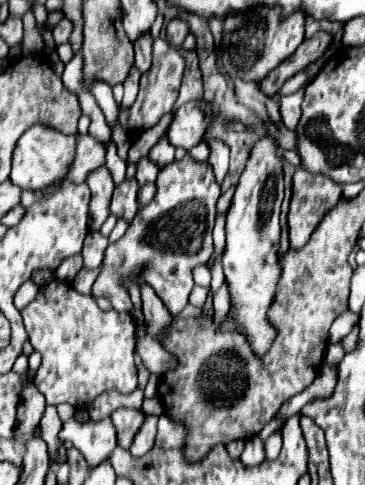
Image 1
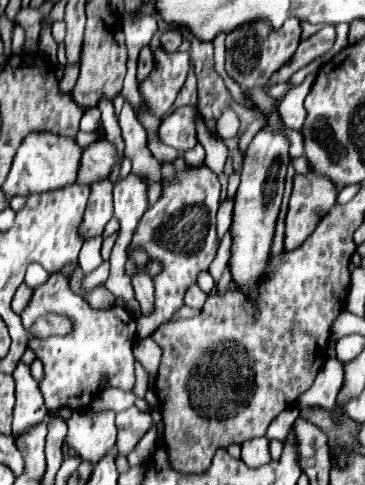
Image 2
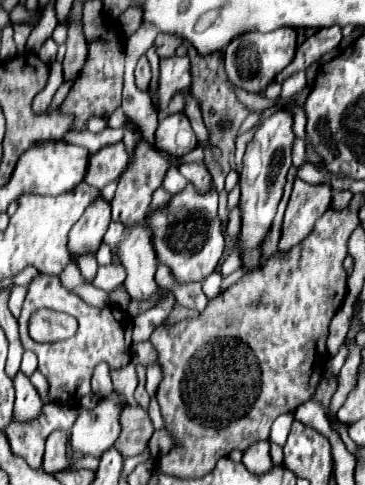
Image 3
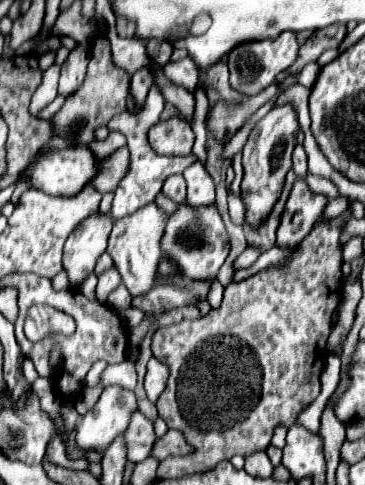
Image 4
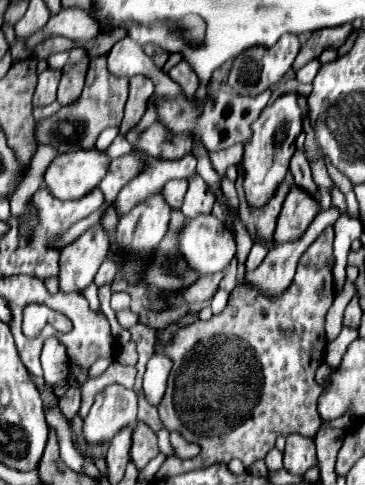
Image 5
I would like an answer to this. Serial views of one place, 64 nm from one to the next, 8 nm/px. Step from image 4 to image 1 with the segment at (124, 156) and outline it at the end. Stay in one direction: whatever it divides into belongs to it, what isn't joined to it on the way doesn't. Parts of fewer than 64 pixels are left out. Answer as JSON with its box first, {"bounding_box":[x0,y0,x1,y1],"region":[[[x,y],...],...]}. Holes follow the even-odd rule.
{"bounding_box":[66,132,104,184],"region":[[[78,132],[74,134],[74,138],[76,138],[76,156],[74,156],[74,162],[70,164],[66,180],[74,184],[82,184],[88,172],[104,164],[104,144],[94,140],[90,134]]]}

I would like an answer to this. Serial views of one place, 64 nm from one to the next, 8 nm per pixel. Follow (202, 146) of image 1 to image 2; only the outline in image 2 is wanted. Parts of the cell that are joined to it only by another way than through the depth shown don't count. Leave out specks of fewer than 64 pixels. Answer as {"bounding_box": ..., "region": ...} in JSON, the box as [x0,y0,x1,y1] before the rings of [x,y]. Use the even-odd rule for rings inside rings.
{"bounding_box":[182,144,204,164],"region":[[[196,144],[192,150],[184,152],[182,156],[188,164],[204,164],[204,148],[200,144]]]}

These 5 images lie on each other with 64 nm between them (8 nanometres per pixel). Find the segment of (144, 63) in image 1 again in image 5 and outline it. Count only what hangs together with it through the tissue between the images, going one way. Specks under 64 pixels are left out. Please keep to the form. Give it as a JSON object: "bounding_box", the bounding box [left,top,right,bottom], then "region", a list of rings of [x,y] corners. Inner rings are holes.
{"bounding_box":[120,74,154,134],"region":[[[140,74],[140,76],[130,78],[130,96],[128,96],[124,120],[122,120],[122,126],[120,126],[122,134],[124,134],[124,128],[128,128],[128,124],[136,124],[136,120],[140,120],[140,116],[144,114],[146,102],[152,94],[154,94],[154,84],[148,76]]]}

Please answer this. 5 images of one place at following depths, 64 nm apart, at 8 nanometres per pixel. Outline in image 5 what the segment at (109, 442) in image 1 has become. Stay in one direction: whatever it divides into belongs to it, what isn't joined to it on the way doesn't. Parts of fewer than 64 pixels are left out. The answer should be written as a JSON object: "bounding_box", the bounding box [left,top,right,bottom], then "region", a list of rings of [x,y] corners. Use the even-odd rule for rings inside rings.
{"bounding_box":[82,384,138,444],"region":[[[120,384],[104,388],[84,418],[82,434],[86,444],[108,444],[122,428],[136,424],[136,412],[138,402],[134,390]]]}

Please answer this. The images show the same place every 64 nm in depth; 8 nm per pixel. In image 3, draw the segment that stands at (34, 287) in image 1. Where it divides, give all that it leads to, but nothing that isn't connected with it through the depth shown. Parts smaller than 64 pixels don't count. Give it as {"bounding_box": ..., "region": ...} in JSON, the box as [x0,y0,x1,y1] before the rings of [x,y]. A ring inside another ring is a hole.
{"bounding_box":[10,286,26,318],"region":[[[16,286],[14,290],[12,290],[12,294],[10,294],[10,312],[14,312],[14,316],[18,318],[20,316],[20,310],[22,310],[22,302],[24,302],[24,298],[26,298],[26,286]]]}

